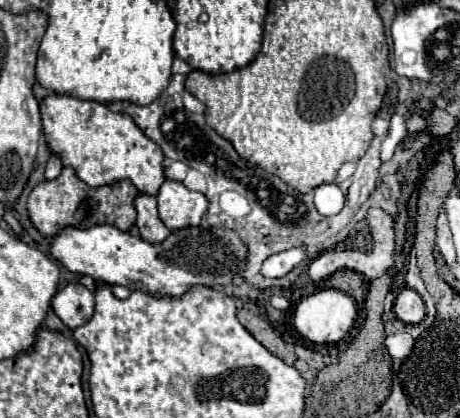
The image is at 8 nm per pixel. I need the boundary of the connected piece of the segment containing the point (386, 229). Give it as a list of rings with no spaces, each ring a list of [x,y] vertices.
[[[378,208],[368,210],[366,222],[368,222],[372,238],[374,238],[372,258],[366,264],[366,278],[378,278],[378,276],[386,274],[386,270],[390,270],[396,264],[394,226],[392,226],[392,218]]]

